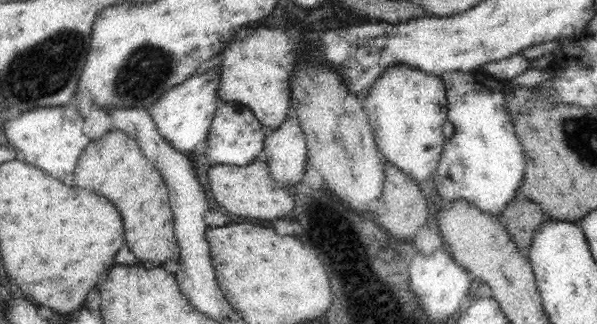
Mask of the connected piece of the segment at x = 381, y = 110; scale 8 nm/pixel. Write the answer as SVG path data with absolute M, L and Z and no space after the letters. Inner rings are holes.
M393 64L375 80L367 96L362 106L369 116L380 157L418 184L433 178L446 142L442 126L448 121L447 95L441 78Z

